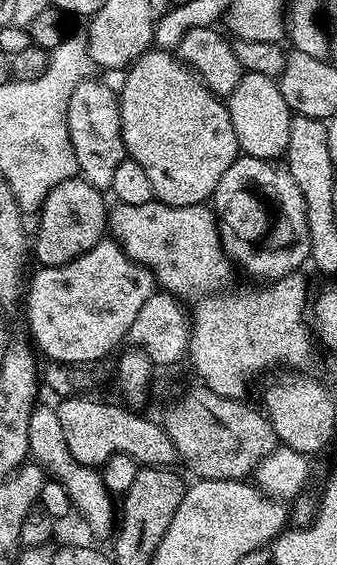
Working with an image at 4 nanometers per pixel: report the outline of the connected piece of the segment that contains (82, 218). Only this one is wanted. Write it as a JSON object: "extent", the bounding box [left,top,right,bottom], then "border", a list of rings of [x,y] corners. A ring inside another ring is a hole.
{"extent":[33,177,108,267],"border":[[[82,177],[66,179],[59,185],[53,185],[45,197],[43,206],[37,212],[39,218],[39,228],[33,231],[33,259],[39,267],[60,267],[77,257],[81,253],[89,253],[93,245],[97,245],[108,234],[107,230],[107,212],[108,204],[103,204],[105,198],[104,192],[98,191],[93,185],[89,185]]]}

